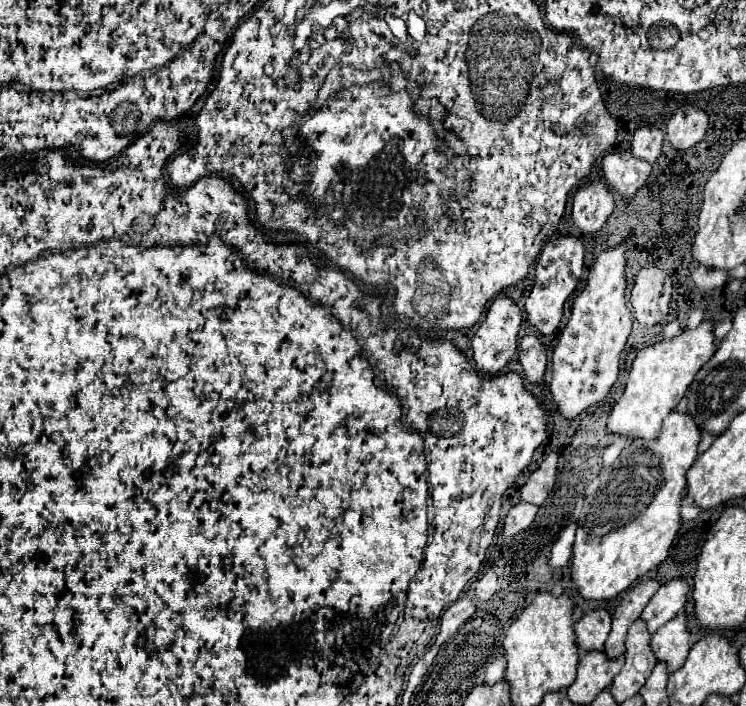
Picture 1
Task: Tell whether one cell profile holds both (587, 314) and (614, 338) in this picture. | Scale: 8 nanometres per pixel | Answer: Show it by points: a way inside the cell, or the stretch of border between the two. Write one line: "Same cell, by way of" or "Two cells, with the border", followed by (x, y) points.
Same cell, by way of (603, 327)

